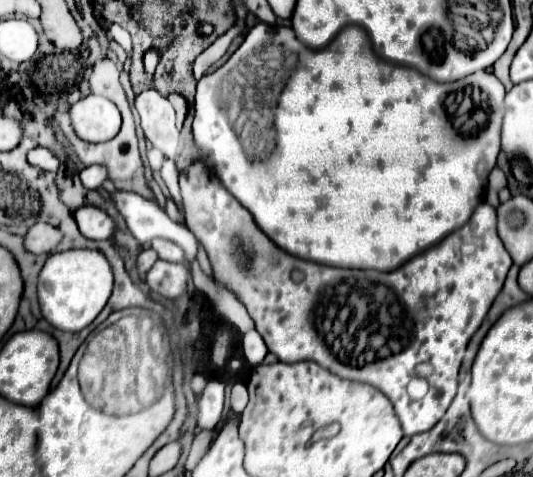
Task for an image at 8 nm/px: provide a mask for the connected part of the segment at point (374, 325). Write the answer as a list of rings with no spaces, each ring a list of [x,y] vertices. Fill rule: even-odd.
[[[201,161],[185,169],[185,173],[179,177],[179,185],[185,205],[185,223],[189,231],[193,231],[193,235],[203,243],[215,279],[231,289],[237,299],[247,307],[251,319],[255,321],[255,329],[259,331],[263,341],[269,343],[269,351],[277,355],[279,361],[315,361],[341,379],[369,383],[389,397],[407,437],[425,433],[437,425],[457,393],[457,373],[467,343],[483,323],[511,267],[511,257],[505,251],[495,229],[495,207],[491,207],[487,201],[479,203],[471,219],[461,229],[447,235],[435,247],[415,255],[397,271],[383,275],[379,271],[327,267],[287,255],[285,251],[275,247],[275,243],[271,243],[267,235],[263,235],[263,231],[255,225],[251,213],[225,187],[221,187],[219,179],[209,173]],[[243,245],[245,253],[247,247],[249,253],[253,251],[251,271],[241,271],[239,267],[235,267],[235,253],[243,253]],[[419,363],[431,365],[433,372],[428,378],[416,374],[415,369]],[[414,377],[428,382],[428,392],[424,397],[409,395],[407,387]]]

